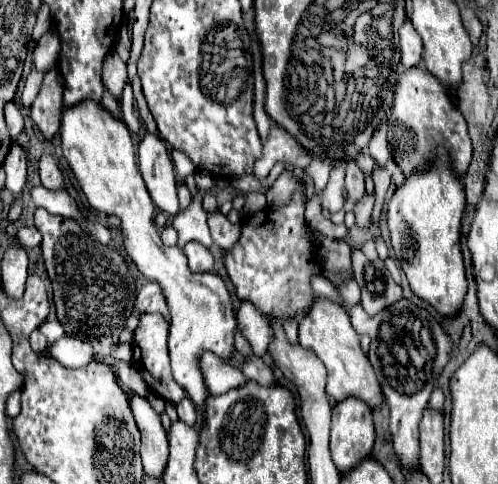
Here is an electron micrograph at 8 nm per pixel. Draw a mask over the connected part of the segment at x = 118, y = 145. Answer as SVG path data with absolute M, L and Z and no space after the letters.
M95 101L73 105L73 109L63 111L61 149L89 205L99 213L111 213L121 219L119 231L129 257L145 279L161 285L171 313L169 355L173 377L189 393L199 411L199 423L205 425L205 399L209 397L209 391L199 365L201 355L205 351L211 351L223 363L229 363L235 351L237 319L223 279L213 271L193 273L187 265L183 249L179 249L177 245L163 245L155 225L155 205L139 175L135 145L123 121L113 119Z

